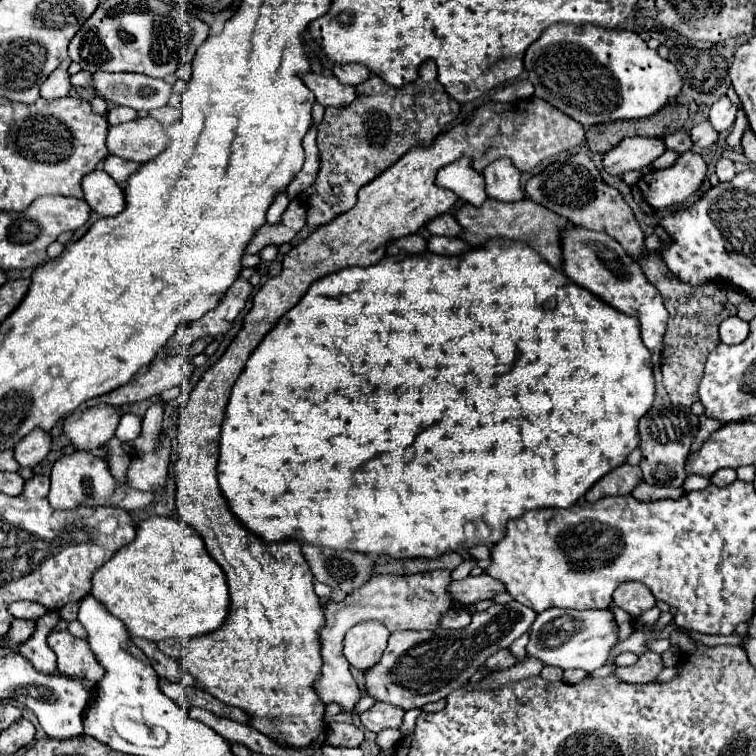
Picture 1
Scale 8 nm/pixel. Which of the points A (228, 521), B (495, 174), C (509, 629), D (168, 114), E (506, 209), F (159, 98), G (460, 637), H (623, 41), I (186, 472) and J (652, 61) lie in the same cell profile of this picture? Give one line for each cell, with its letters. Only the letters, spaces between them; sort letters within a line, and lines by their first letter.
A I
B
C G
D
E
F
H J

